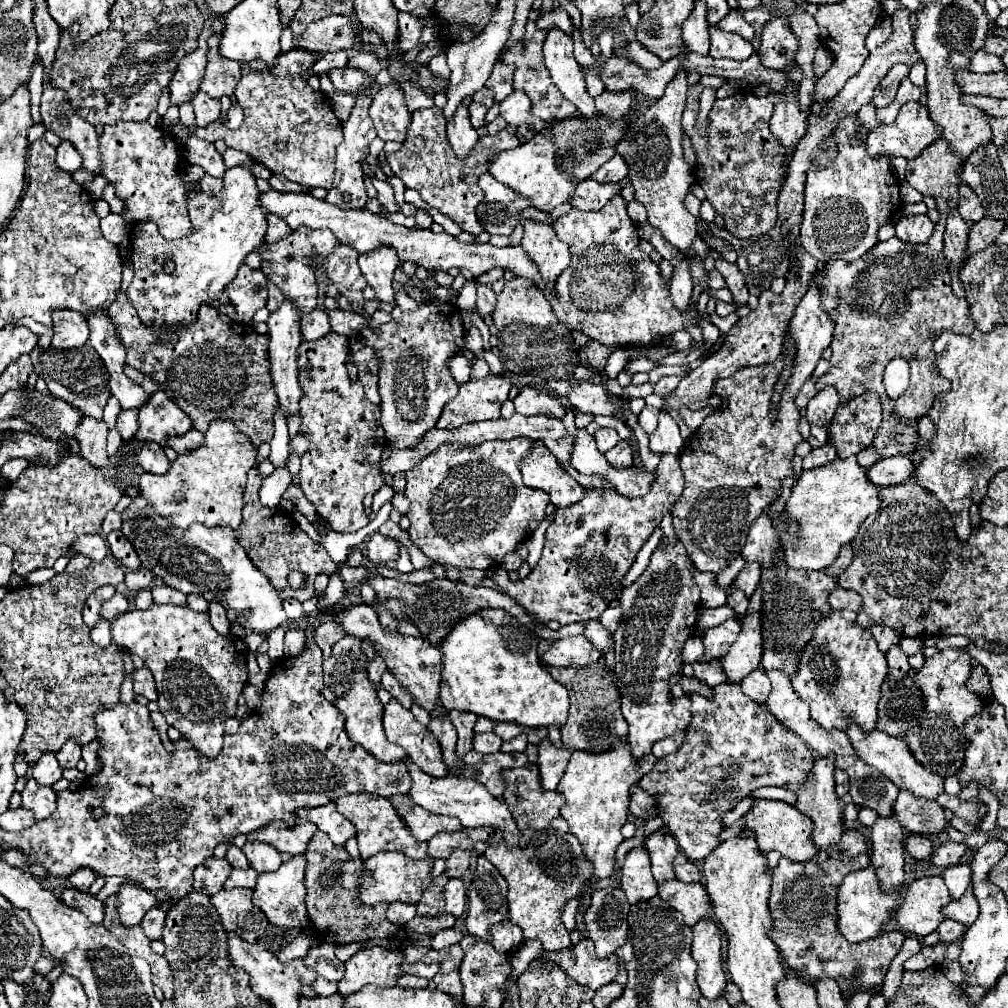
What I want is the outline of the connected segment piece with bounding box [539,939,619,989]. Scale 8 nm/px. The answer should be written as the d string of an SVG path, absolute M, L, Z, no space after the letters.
M581 939L579 943L559 949L559 951L541 951L539 959L551 961L561 967L573 981L587 985L591 989L599 989L611 983L619 973L619 959L617 955L609 955L599 959L595 955L595 947L591 939Z

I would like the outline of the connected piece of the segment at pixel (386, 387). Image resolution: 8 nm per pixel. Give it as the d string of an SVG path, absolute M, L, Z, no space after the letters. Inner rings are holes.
M405 285L405 293L417 301L413 311L405 311L399 323L391 321L377 329L365 327L359 333L365 345L379 355L381 425L391 447L411 447L419 441L419 435L435 427L443 407L459 389L449 371L449 359L463 355L465 349L465 327L455 305L413 285ZM431 303L437 303L437 307L429 307Z

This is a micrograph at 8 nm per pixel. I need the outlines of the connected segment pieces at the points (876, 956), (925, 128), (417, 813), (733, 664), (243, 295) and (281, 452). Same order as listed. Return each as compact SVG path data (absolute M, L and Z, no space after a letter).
M845 831L835 847L827 847L813 859L797 863L791 859L779 859L771 871L771 897L769 911L773 915L771 939L779 945L787 969L805 977L811 985L829 977L835 979L843 997L855 993L873 991L883 987L883 979L891 961L901 951L905 933L899 929L881 933L873 943L847 943L837 927L837 891L843 877L851 871L859 871L871 865L869 847L861 831Z
M909 101L901 107L897 121L893 125L881 125L877 129L873 129L867 137L867 153L871 157L879 157L879 155L887 155L887 157L905 157L905 159L913 159L917 157L927 145L931 145L933 141L937 141L943 133L943 127L937 125L931 117L929 117L929 109L927 105L921 105L919 101Z
M411 799L408 803L392 801L391 803L397 814L407 823L407 827L411 827L411 831L415 833L415 839L419 841L429 841L439 831L461 831L463 829L459 819L449 819L443 815L429 813L423 807L417 807Z
M763 589L757 591L749 599L749 609L743 619L743 631L739 633L737 641L731 645L727 657L723 657L723 671L727 671L731 683L741 681L751 671L755 671L763 657L763 621L761 621L761 607L763 607Z
M243 263L237 271L237 277L225 287L225 293L229 301L235 305L237 313L241 315L241 319L237 321L249 325L253 321L255 311L265 307L267 303L267 287L263 271L251 269Z
M277 407L275 409L275 419L273 419L273 425L275 425L275 435L273 439L269 441L271 443L271 455L269 455L269 461L275 465L275 467L281 467L281 463L287 461L287 443L289 443L289 433L287 433L287 423L285 423L285 415L283 415L283 409Z

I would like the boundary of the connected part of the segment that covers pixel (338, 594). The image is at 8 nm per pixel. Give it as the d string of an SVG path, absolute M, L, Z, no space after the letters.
M331 575L329 585L325 589L325 595L321 597L321 601L317 601L317 605L327 607L327 605L335 605L337 601L341 601L345 597L345 589L343 589L343 579L339 575Z

